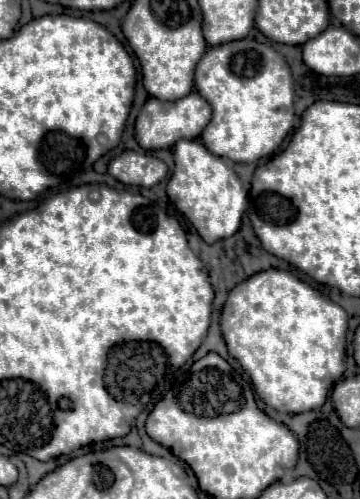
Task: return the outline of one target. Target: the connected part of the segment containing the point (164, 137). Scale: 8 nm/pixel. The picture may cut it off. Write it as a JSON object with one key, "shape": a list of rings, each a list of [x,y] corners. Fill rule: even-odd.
{"shape":[[[196,91],[176,101],[160,101],[156,97],[150,97],[136,119],[136,141],[142,149],[148,151],[170,149],[180,139],[198,139],[202,129],[208,125],[210,115],[212,115],[212,107]]]}

